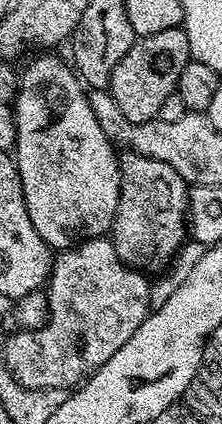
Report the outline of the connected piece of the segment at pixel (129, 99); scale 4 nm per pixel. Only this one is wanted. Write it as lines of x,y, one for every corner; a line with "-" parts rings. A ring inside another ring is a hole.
184,26
140,36
133,42
131,49
127,49
123,61
115,65
115,73
111,73
107,90
113,96
115,105
119,105
119,113
123,113
123,117
127,117
127,121
132,123
157,118
163,101
177,94
179,76
190,61
189,38

